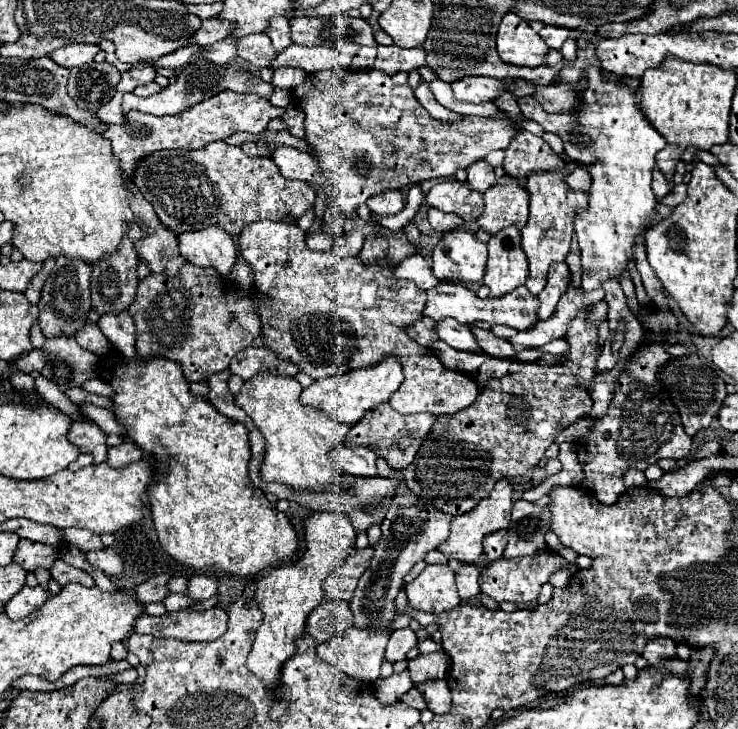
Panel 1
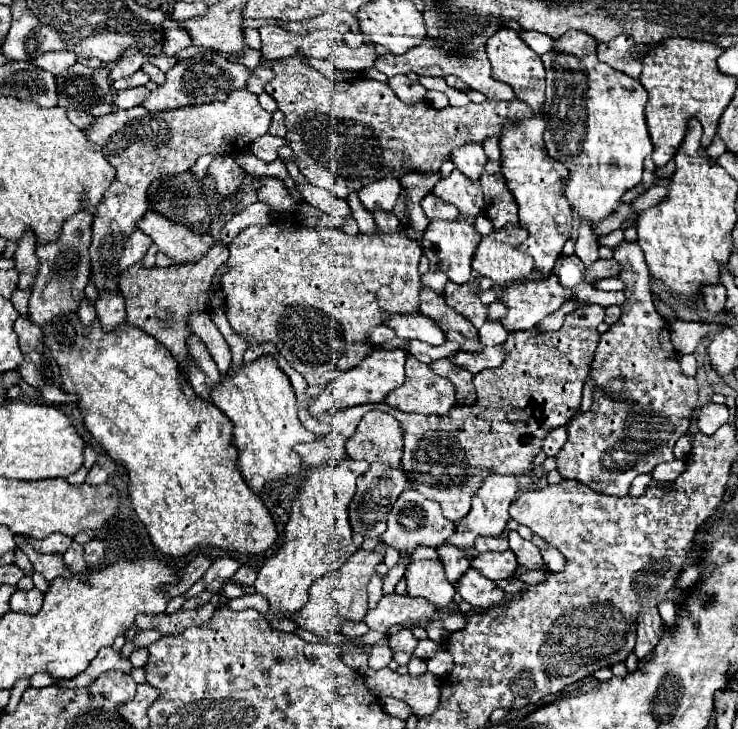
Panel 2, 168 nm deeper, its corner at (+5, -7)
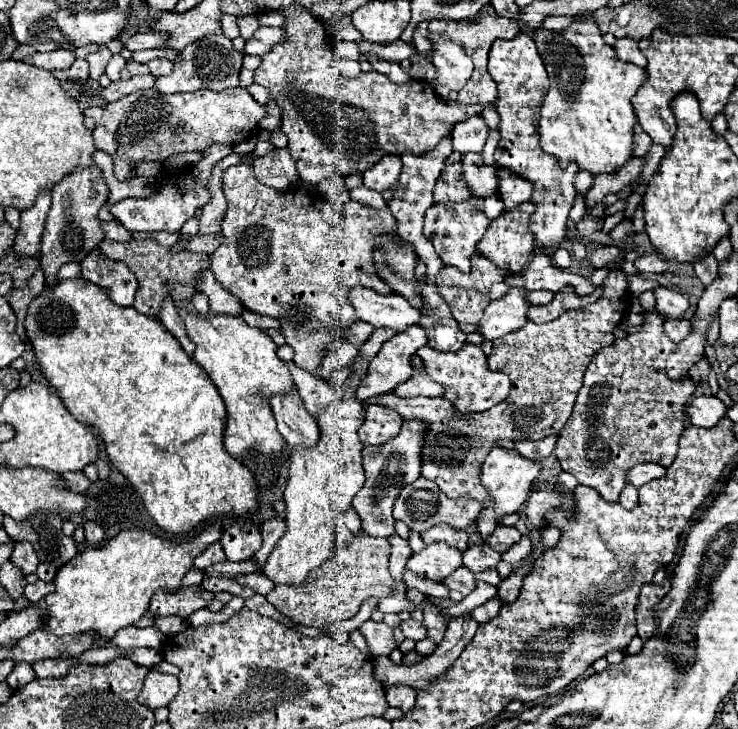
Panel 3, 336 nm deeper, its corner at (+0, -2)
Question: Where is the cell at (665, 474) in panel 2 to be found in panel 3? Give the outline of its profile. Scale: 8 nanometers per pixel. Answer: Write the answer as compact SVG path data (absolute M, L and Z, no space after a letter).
M641 463L637 467L633 467L627 475L627 481L635 487L641 487L643 483L649 483L661 475L665 475L665 467L663 465L657 465L657 463Z

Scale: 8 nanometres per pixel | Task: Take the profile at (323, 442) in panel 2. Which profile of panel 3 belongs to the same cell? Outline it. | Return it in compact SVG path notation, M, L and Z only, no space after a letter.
M297 389L289 395L271 397L271 407L277 421L277 429L285 437L289 447L311 449L317 445L321 429L317 421L309 413L305 413Z

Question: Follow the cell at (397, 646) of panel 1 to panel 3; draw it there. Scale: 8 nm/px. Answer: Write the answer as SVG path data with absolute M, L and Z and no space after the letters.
M413 619L403 621L403 623L401 623L401 631L403 631L403 635L405 635L407 639L413 639L413 641L419 641L419 639L425 639L425 637L427 637L423 623L413 621Z

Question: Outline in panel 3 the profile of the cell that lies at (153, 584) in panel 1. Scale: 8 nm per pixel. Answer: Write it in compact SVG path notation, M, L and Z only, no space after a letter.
M213 543L211 547L207 547L199 557L195 557L193 561L193 567L199 569L199 571L205 571L207 567L219 563L219 561L225 561L225 553L223 553L223 547L221 543Z

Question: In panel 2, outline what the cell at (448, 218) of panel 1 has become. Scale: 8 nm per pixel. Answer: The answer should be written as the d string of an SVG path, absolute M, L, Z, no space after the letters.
M434 194L424 196L422 208L424 208L424 212L426 212L428 218L440 218L440 220L456 220L458 218L458 208L454 208L452 204L440 200Z

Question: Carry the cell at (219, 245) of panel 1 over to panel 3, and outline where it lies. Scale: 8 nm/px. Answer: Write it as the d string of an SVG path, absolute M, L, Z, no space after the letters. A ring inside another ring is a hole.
M211 145L205 149L205 157L191 167L191 171L197 173L197 181L193 183L189 179L189 169L187 171L175 171L169 173L167 177L167 185L157 191L153 197L147 199L123 199L117 201L111 207L111 213L129 229L129 231L167 231L167 233L177 233L181 231L181 227L188 219L192 218L198 208L204 206L209 202L209 191L207 191L207 179L211 175L211 169L217 161L221 161L225 155L231 153L229 145ZM185 207L185 209L183 209Z

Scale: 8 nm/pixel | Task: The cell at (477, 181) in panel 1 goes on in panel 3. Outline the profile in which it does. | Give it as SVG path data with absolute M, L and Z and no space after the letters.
M471 117L467 121L457 123L457 127L451 133L453 139L453 149L459 151L461 155L465 153L479 153L483 151L483 145L487 141L487 125L483 121L483 117Z

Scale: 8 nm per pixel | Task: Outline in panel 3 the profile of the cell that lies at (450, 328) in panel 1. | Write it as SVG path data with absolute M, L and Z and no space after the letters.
M353 287L349 293L351 305L361 321L373 327L391 327L395 331L405 331L411 325L419 325L421 311L409 305L409 301L397 293L379 295L367 287Z

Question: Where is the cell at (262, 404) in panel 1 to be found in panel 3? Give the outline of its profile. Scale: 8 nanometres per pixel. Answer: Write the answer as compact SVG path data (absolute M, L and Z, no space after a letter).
M195 293L191 303L179 307L179 315L187 327L189 339L195 343L193 359L215 383L219 395L227 407L225 449L241 459L245 455L279 455L285 447L285 439L275 427L271 397L287 395L293 391L293 379L285 361L277 357L277 345L263 331L249 327L241 317L211 315L209 297Z

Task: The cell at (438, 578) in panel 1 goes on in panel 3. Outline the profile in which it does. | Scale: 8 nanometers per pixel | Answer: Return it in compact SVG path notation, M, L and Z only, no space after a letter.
M447 543L427 545L421 553L413 553L407 561L407 569L417 577L443 583L457 567L461 567L461 553Z

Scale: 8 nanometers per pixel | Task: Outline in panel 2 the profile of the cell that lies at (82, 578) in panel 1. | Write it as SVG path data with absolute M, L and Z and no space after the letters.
M16 536L16 546L28 556L28 560L34 566L34 570L40 572L48 582L52 582L58 576L62 576L62 578L70 578L72 576L72 570L64 564L60 554L42 554L30 542L26 542L22 536Z

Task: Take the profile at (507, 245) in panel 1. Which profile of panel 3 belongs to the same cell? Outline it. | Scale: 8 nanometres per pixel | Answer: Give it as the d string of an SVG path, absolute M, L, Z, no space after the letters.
M527 201L527 203L521 203L521 207L517 207L515 211L507 211L495 221L491 221L487 233L477 243L477 251L487 259L491 259L497 267L507 269L511 273L521 273L527 267L527 263L533 259L533 251L535 251L535 241L529 231L529 215L534 211L535 205Z

